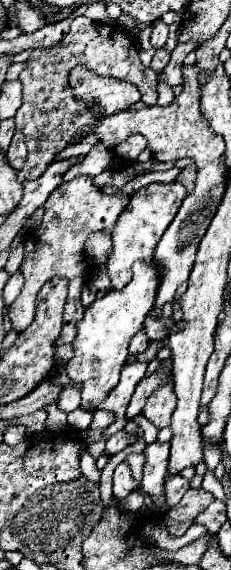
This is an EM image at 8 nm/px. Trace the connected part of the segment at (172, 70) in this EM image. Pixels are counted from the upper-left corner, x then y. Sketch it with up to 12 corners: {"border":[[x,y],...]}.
{"border":[[193,42],[179,44],[161,80],[171,88],[183,82],[181,66],[195,50]]}

